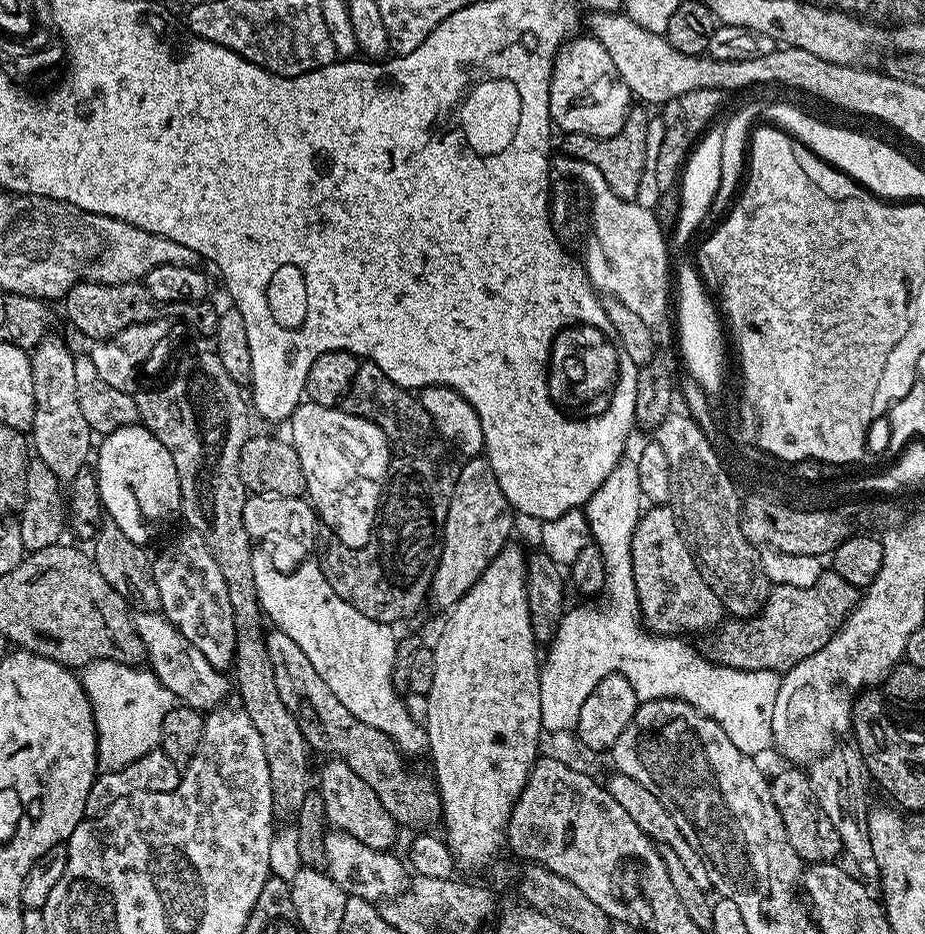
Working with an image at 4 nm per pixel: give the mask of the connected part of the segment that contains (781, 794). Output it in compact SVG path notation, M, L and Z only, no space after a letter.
M789 769L778 773L775 777L772 776L769 781L772 800L782 817L788 839L794 847L794 851L796 851L796 854L800 856L804 863L833 863L843 853L841 838L838 836L834 826L831 825L830 818L822 812L822 808L817 804L816 796L813 793L811 777L803 769Z

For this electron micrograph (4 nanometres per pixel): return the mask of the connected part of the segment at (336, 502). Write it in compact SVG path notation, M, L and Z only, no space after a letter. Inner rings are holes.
M311 402L297 403L290 417L292 449L298 454L298 462L302 462L304 487L307 499L316 510L316 515L333 532L339 543L347 548L361 548L370 542L373 524L376 521L377 500L383 492L388 477L388 464L392 460L392 452L388 448L386 434L374 422L361 416L344 411L343 407L327 408Z

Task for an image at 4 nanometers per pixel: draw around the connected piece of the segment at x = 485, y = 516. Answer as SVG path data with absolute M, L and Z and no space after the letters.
M483 455L474 456L463 461L458 468L456 485L446 510L446 522L441 538L441 556L437 560L436 572L433 574L430 600L443 610L451 610L482 578L486 566L509 543L512 532L514 509L508 503L498 478Z

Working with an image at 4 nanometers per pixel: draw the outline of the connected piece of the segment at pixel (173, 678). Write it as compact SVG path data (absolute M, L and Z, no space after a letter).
M141 612L133 617L133 624L143 643L149 669L160 680L165 693L173 692L181 705L197 710L219 708L230 696L230 680L223 671L215 669L204 654L192 646L163 613Z

